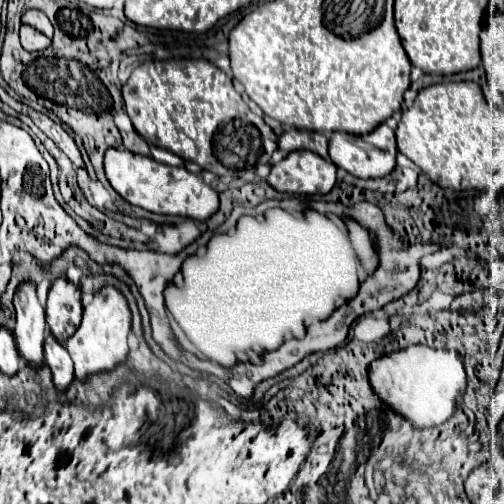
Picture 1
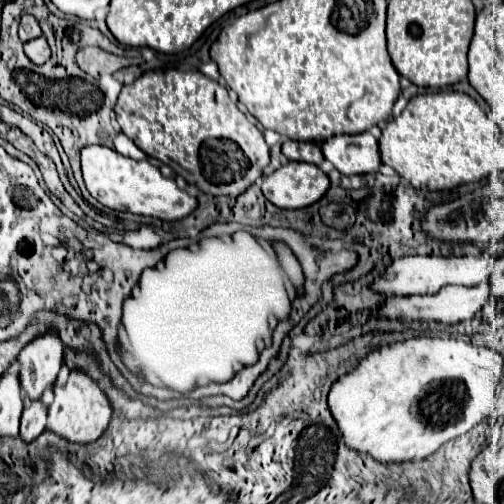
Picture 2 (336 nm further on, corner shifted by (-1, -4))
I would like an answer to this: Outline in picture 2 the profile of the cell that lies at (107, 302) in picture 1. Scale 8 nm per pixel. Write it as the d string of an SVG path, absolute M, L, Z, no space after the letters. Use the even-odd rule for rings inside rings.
M71 370L69 380L65 386L55 388L55 400L49 406L49 420L47 428L71 442L91 444L95 442L111 420L111 402L107 394L99 388L99 384L85 372L85 370Z

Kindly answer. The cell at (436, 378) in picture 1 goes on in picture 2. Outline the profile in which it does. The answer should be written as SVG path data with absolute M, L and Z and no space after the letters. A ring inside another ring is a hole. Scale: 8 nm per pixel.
M419 336L369 352L355 370L341 376L329 392L329 408L337 420L345 444L367 452L379 462L423 460L441 444L469 432L495 408L495 386L501 378L503 358L497 350L475 346L455 338Z

